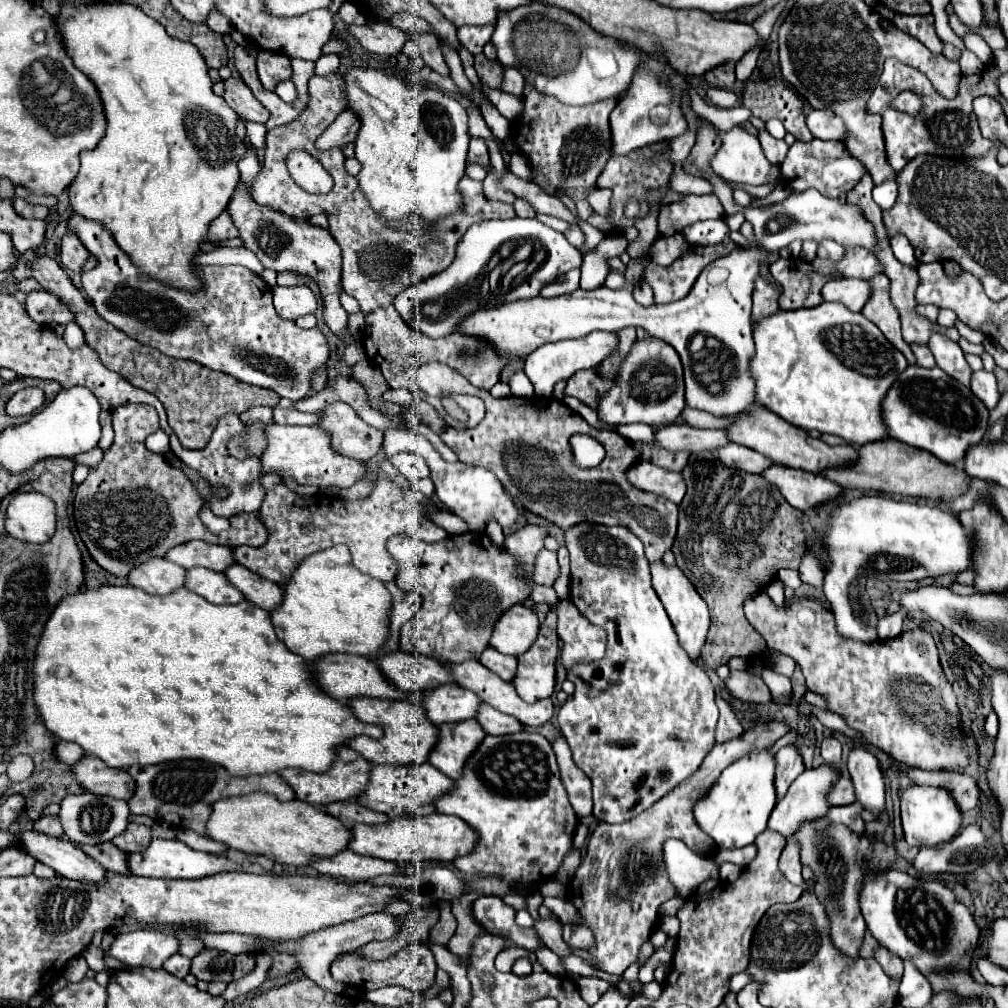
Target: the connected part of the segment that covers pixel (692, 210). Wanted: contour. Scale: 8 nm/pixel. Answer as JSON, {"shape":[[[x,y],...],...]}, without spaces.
{"shape":[[[685,195],[681,201],[659,211],[659,233],[679,233],[693,221],[717,219],[723,215],[725,209],[715,195]]]}

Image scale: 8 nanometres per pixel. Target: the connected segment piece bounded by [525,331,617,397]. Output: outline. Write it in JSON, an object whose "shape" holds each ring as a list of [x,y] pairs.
{"shape":[[[593,331],[587,337],[579,337],[579,339],[565,339],[565,341],[545,343],[545,345],[537,347],[525,359],[525,373],[535,387],[535,395],[549,397],[557,381],[569,379],[581,369],[597,367],[601,363],[601,359],[605,359],[615,347],[617,347],[617,337],[613,333],[605,333],[605,331]]]}

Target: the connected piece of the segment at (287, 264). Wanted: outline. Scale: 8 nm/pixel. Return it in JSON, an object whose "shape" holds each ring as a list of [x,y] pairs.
{"shape":[[[243,181],[237,183],[233,197],[227,203],[227,211],[239,231],[239,237],[243,239],[245,249],[253,251],[257,259],[263,263],[263,267],[273,271],[299,271],[311,277],[317,277],[317,283],[321,285],[321,295],[325,301],[325,323],[327,327],[345,343],[345,345],[357,345],[357,339],[347,333],[347,311],[339,303],[337,289],[341,287],[341,249],[329,229],[323,229],[319,225],[309,223],[309,219],[295,219],[287,213],[279,213],[267,205],[259,205],[245,189]]]}

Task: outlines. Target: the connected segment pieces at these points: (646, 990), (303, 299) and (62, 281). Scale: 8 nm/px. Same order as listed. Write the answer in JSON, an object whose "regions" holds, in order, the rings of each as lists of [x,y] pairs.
{"regions":[[[[653,981],[653,983],[645,983],[645,985],[641,985],[641,993],[639,995],[643,995],[645,999],[649,999],[649,1001],[657,1001],[659,999],[659,995],[661,995],[661,985],[657,983],[657,981]]],[[[307,285],[275,287],[273,289],[273,305],[275,305],[275,311],[283,319],[291,319],[291,321],[297,319],[299,315],[317,311],[317,299]]],[[[51,257],[33,259],[31,267],[33,267],[33,277],[41,283],[41,287],[47,293],[59,297],[71,309],[71,313],[75,315],[75,323],[85,333],[85,343],[99,355],[101,363],[105,363],[107,369],[125,377],[131,385],[147,389],[149,393],[159,397],[159,401],[163,403],[163,407],[167,411],[169,425],[175,431],[175,435],[179,437],[183,447],[203,449],[209,443],[213,429],[217,427],[217,421],[227,413],[241,415],[243,411],[247,411],[253,405],[277,407],[281,397],[271,389],[241,383],[235,377],[229,377],[227,373],[213,371],[213,369],[207,369],[207,367],[191,363],[191,361],[165,357],[157,349],[141,345],[139,341],[131,339],[123,331],[115,329],[113,325],[109,325],[105,319],[101,319],[95,313],[93,305],[87,299],[83,299],[83,293],[73,285],[73,281],[65,273],[65,269],[55,259],[51,259]]]]}

